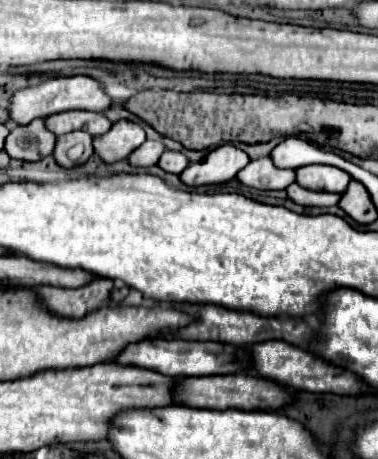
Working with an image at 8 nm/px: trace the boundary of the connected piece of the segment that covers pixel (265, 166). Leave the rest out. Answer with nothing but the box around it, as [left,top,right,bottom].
[236,156,296,190]

